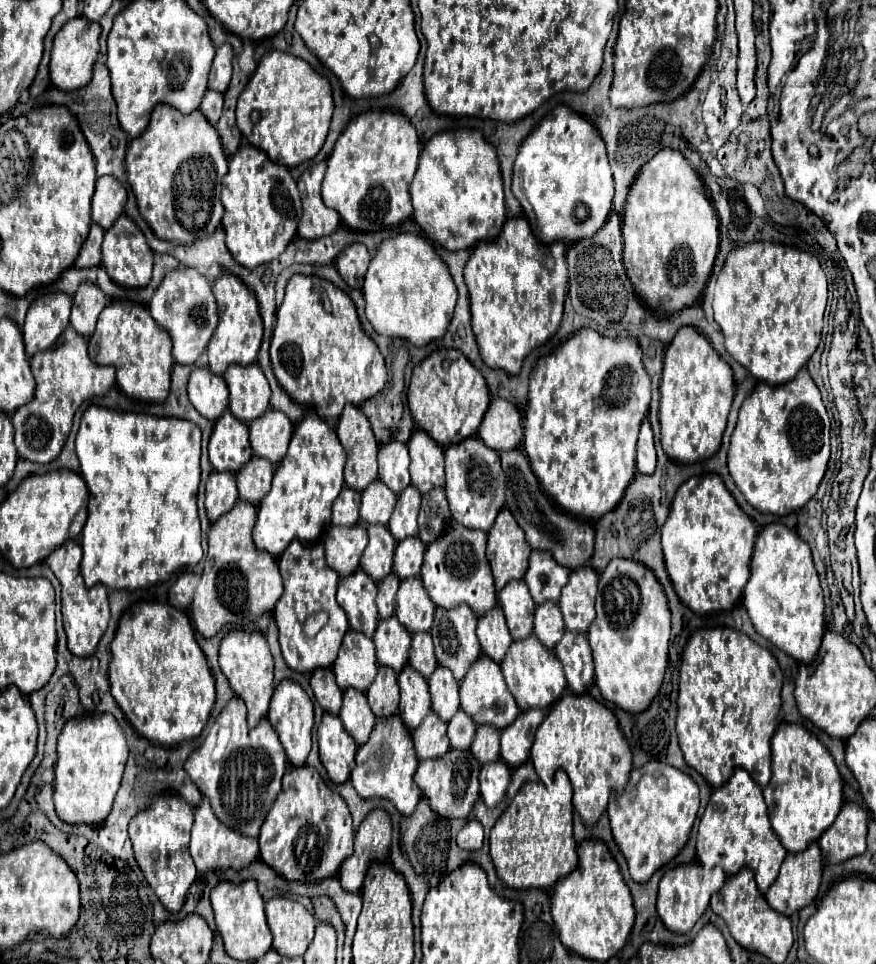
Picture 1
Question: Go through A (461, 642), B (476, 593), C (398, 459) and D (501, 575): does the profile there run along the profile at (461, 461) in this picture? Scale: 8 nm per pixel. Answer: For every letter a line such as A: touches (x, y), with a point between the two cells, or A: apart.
A: apart
B: touches (468, 526)
C: apart
D: touches (495, 519)

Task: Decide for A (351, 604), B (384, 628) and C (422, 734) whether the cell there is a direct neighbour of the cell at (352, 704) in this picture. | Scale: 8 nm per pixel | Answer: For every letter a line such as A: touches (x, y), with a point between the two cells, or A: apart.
A: apart
B: apart
C: apart

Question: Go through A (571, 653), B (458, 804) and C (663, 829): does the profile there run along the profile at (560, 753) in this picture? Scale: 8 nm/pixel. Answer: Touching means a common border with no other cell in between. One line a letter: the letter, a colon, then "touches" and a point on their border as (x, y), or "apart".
A: touches (576, 693)
B: apart
C: touches (618, 792)

